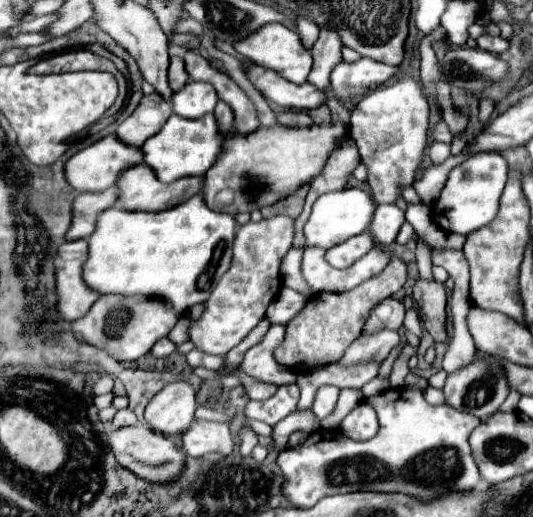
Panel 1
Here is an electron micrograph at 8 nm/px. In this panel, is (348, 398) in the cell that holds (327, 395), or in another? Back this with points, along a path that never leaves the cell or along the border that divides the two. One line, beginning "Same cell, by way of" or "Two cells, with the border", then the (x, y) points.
Two cells, with the border (321, 420), (328, 418), (333, 413), (337, 405), (337, 401), (339, 399), (340, 390)

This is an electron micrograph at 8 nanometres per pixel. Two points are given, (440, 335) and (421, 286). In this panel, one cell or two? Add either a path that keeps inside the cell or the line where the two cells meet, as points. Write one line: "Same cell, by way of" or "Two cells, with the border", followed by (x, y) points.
Same cell, by way of (435, 305)

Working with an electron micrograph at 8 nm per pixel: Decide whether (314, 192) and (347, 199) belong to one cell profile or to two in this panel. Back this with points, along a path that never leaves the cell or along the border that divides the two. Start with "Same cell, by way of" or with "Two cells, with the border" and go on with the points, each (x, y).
Two cells, with the border (304, 248), (302, 230), (305, 223), (309, 220), (315, 201), (325, 193), (339, 192), (346, 188)

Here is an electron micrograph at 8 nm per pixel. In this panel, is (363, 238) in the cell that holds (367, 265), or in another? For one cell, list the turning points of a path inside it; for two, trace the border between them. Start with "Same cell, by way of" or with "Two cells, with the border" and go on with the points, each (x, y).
Two cells, with the border (326, 252), (324, 258), (326, 258), (329, 265), (339, 269), (346, 269), (355, 263), (357, 259), (366, 255), (375, 245)

